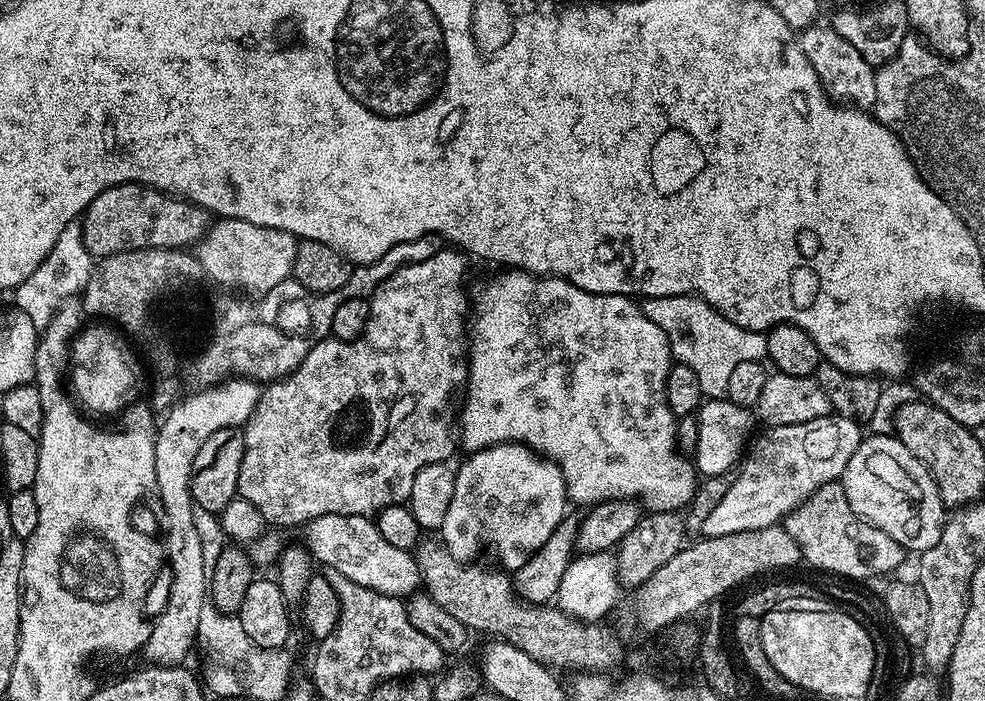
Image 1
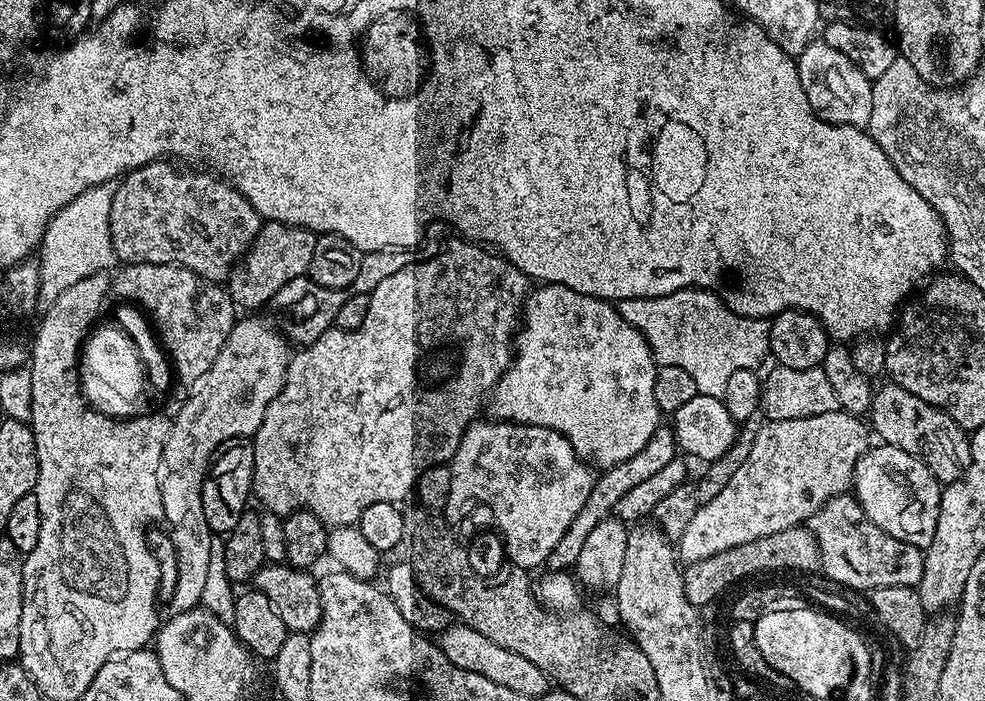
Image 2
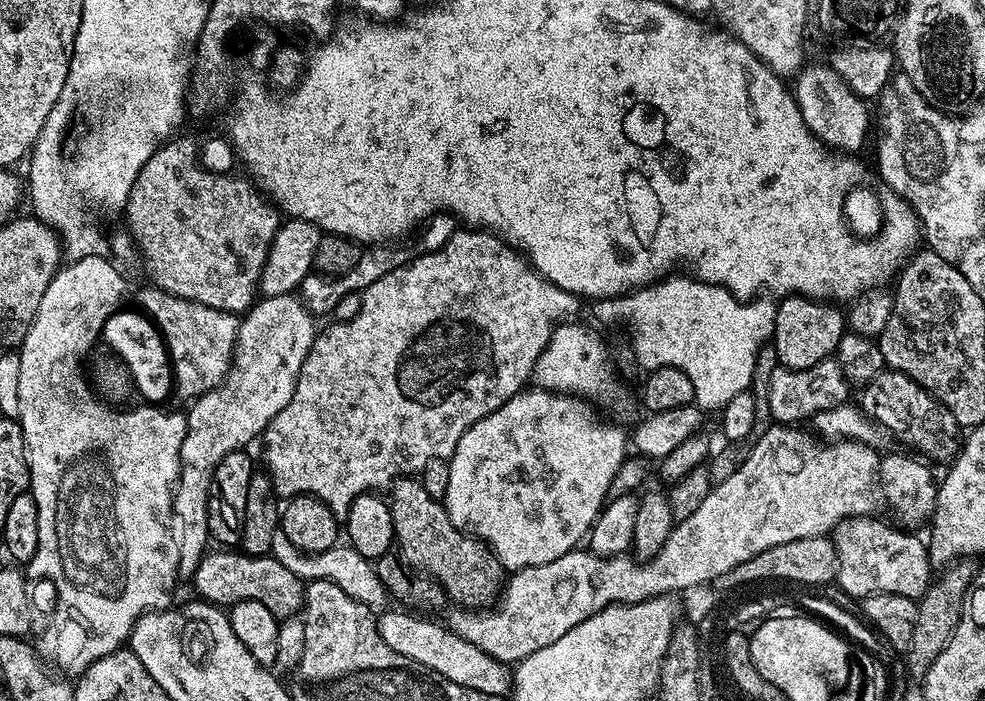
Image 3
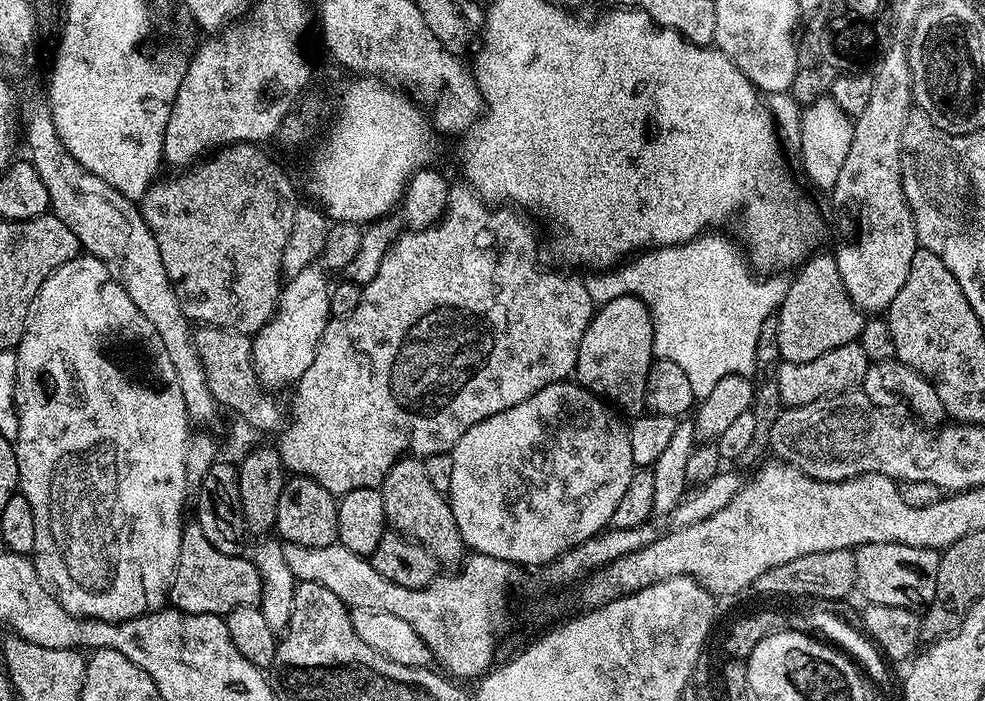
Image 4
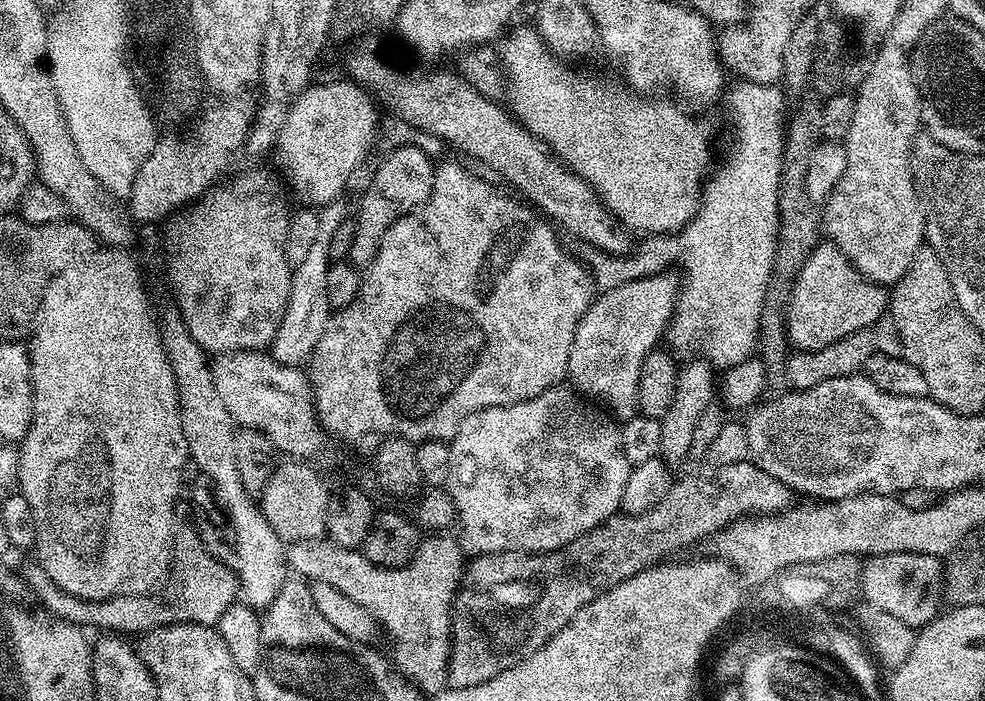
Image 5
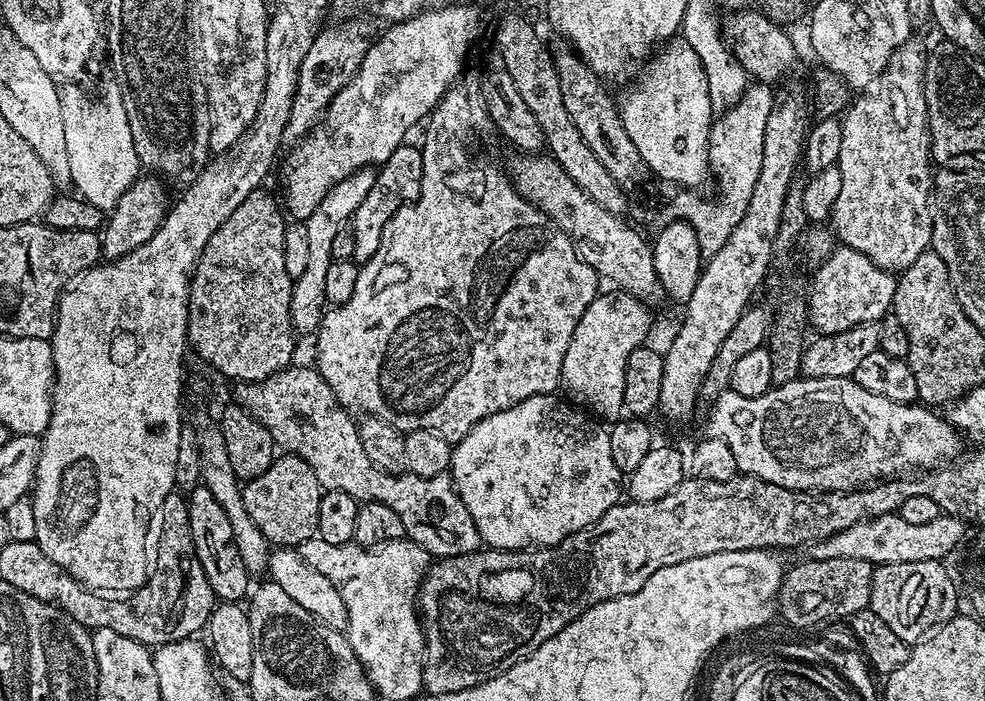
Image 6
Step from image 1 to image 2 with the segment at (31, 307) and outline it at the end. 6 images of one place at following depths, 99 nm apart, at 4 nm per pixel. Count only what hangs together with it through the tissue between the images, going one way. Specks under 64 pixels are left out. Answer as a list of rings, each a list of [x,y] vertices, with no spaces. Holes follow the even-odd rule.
[[[99,184],[93,188],[88,188],[74,202],[70,202],[48,224],[44,232],[44,237],[38,249],[38,263],[40,265],[40,299],[38,301],[41,309],[48,308],[65,290],[70,290],[82,278],[99,276],[107,273],[107,268],[115,269],[118,261],[114,254],[114,246],[110,242],[110,202],[114,188],[112,184]]]

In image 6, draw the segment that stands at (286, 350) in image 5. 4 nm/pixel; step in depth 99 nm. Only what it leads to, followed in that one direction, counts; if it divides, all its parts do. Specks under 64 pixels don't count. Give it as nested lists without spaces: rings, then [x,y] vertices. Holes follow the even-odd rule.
[[[365,167],[344,178],[329,191],[318,208],[310,214],[306,221],[306,235],[310,237],[310,262],[306,266],[306,271],[295,280],[292,286],[292,301],[290,310],[292,311],[292,327],[297,333],[315,333],[320,326],[326,305],[324,295],[326,294],[326,266],[330,266],[333,260],[330,254],[330,245],[334,243],[334,234],[342,230],[351,221],[352,215],[362,206],[366,199],[366,194],[370,194],[370,186],[374,186],[377,169],[375,167]]]

